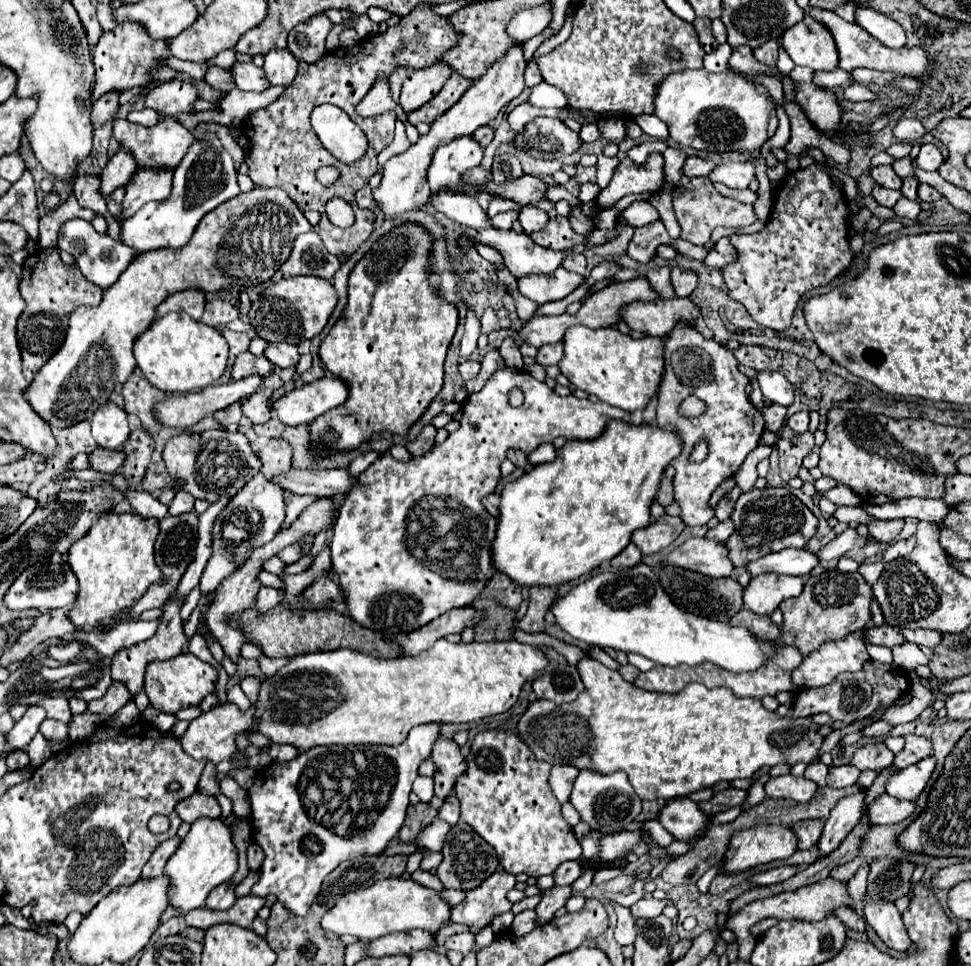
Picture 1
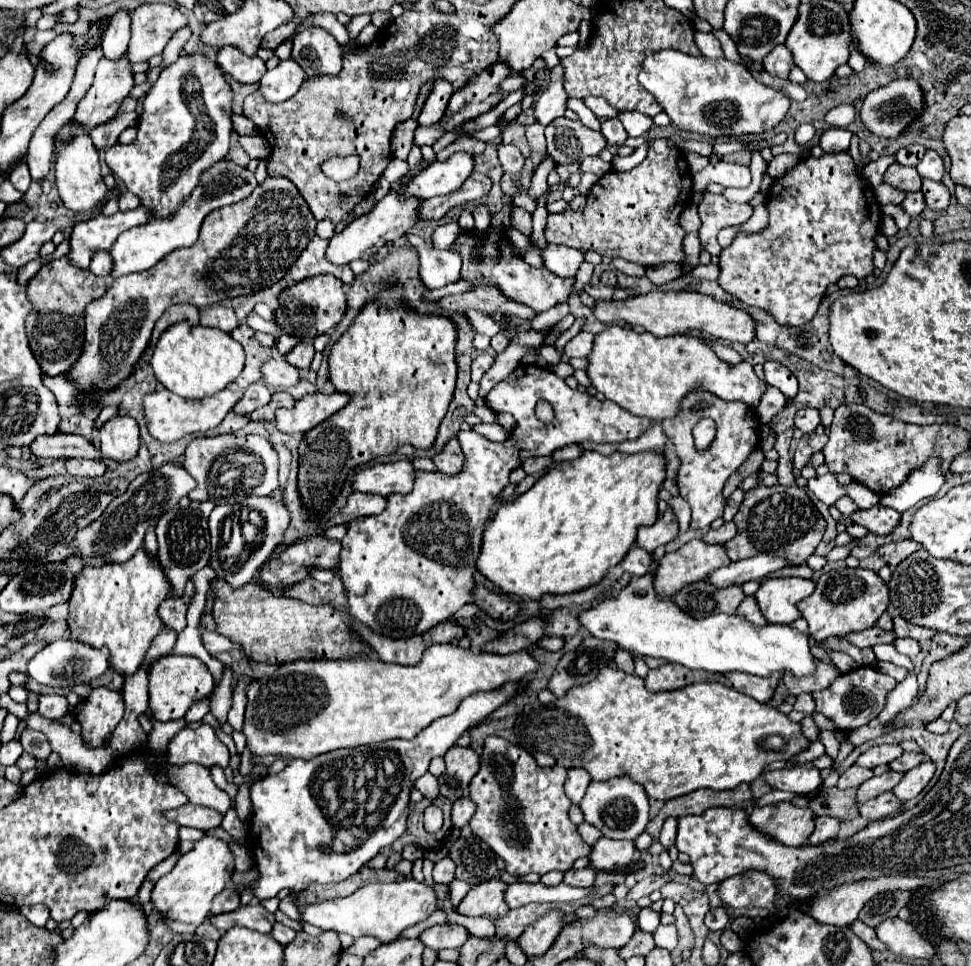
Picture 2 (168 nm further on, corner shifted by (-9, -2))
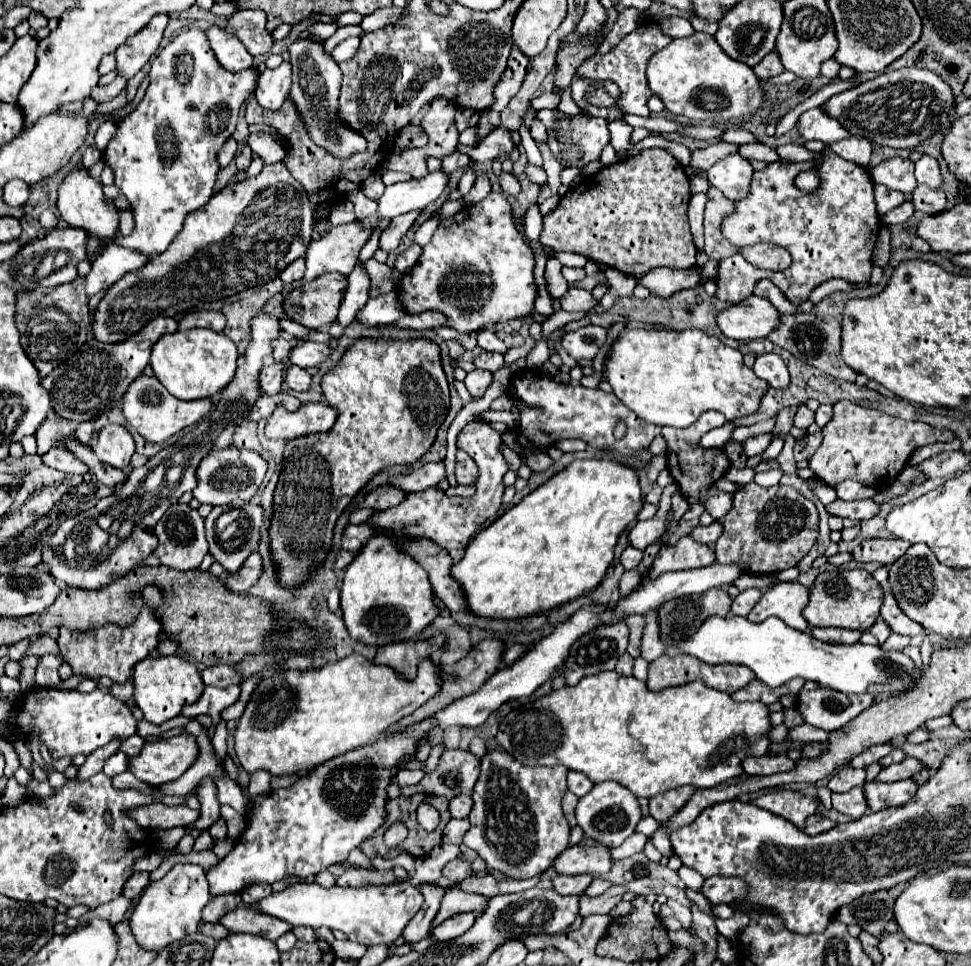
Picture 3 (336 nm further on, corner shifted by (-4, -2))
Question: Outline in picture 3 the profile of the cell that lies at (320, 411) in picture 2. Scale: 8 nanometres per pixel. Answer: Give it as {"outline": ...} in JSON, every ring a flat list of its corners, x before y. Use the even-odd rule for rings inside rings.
{"outline":[[307,402,295,412,277,406,277,410,267,420,265,436,273,440,293,440,313,432,327,432,335,424,337,416,337,410,333,410,333,406,327,402]]}

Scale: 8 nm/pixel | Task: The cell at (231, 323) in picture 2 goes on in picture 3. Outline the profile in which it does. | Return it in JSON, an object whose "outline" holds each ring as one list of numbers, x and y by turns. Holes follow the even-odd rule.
{"outline":[[195,309,185,314,179,320,179,330,189,330,189,328,211,328,215,332,223,332,225,328,225,314,220,311]]}

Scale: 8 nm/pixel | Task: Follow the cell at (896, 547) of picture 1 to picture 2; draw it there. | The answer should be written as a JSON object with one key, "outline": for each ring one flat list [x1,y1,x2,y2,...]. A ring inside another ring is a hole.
{"outline":[[902,540,902,542,888,542,884,546,880,546,876,550,876,554,880,554,880,558,888,564,888,566,896,566,900,564,904,558,908,558,910,554,914,554,916,550,920,550,922,546,918,546,918,542,914,540]]}

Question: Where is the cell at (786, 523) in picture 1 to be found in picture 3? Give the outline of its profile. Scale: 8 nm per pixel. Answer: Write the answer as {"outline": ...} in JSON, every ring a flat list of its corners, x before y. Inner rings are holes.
{"outline":[[755,482,745,484,733,496,733,508,723,518,723,534,715,542,719,564,741,562,751,574,777,574,791,566,811,550,819,534,819,512,811,500,791,486,761,488]]}

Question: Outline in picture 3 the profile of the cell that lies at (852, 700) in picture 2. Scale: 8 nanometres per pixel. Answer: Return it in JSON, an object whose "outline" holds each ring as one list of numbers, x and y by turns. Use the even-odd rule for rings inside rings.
{"outline":[[829,688,801,690,799,692,799,712,811,726,835,732,843,728,849,720,859,716,875,702,873,694,845,694]]}

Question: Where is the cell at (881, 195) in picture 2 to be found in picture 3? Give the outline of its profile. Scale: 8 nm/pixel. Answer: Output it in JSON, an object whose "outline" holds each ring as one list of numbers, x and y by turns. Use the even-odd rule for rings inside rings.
{"outline":[[875,186,875,202,877,202,877,212,883,216,885,212,889,212,895,206,899,206,901,202,905,202,905,194,893,192,885,186]]}

